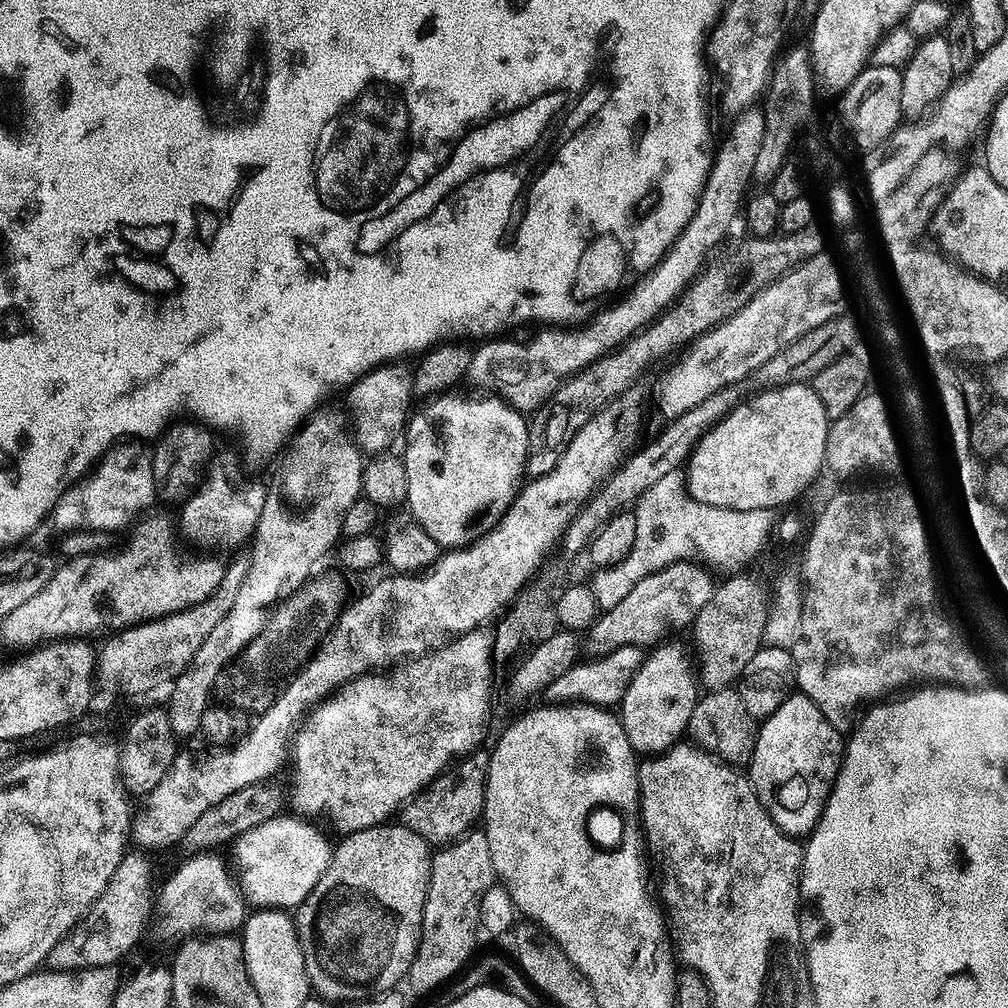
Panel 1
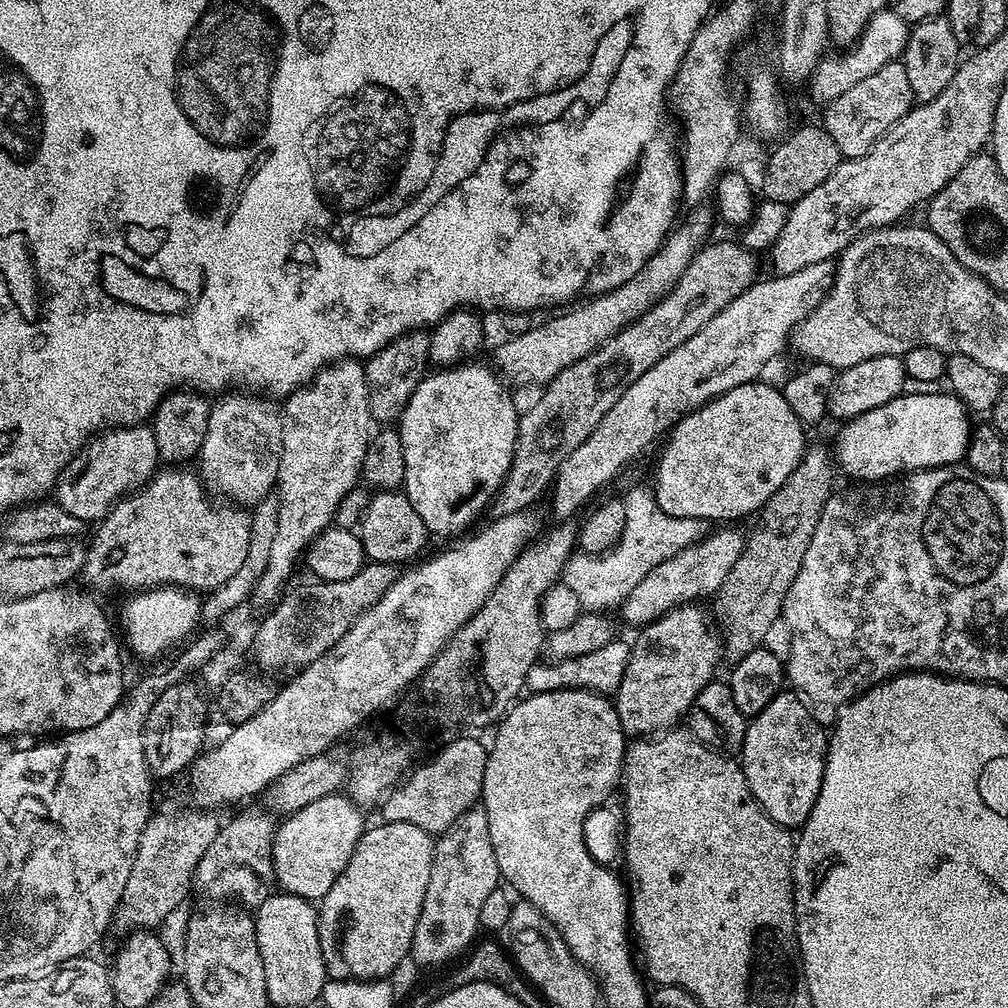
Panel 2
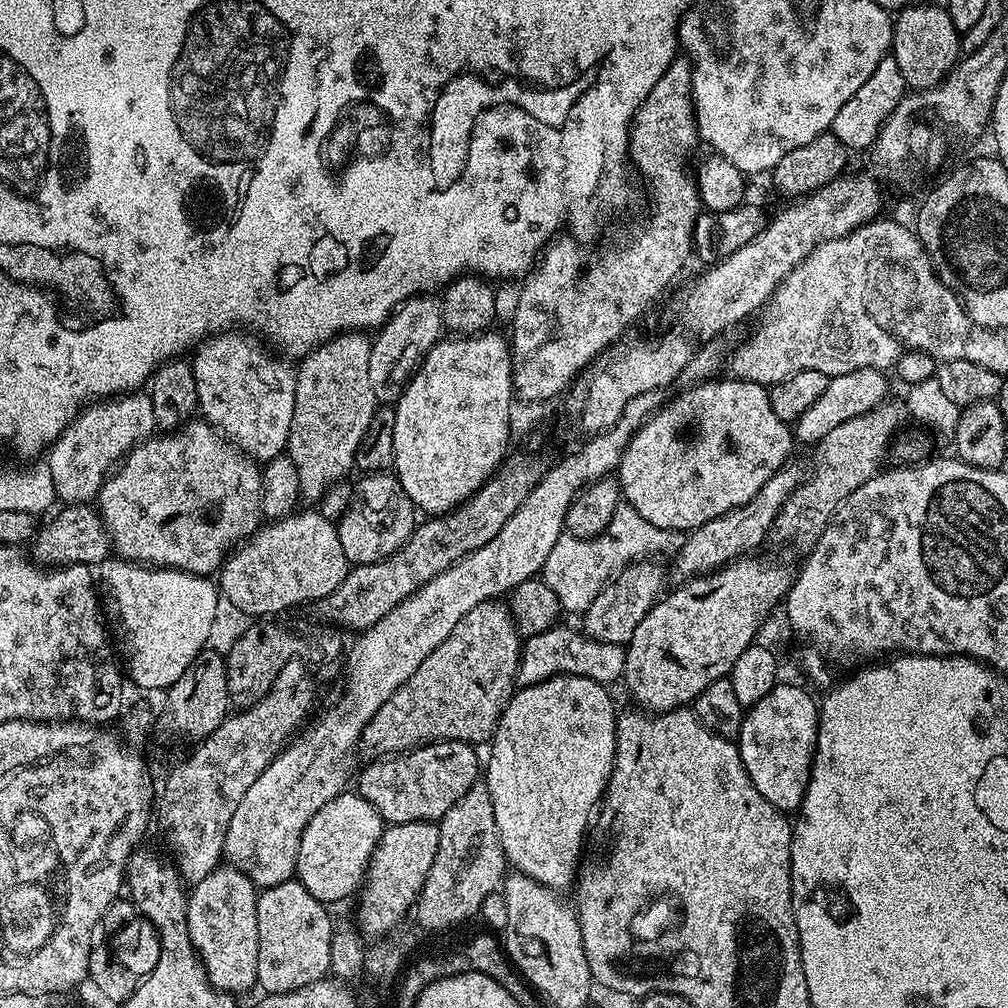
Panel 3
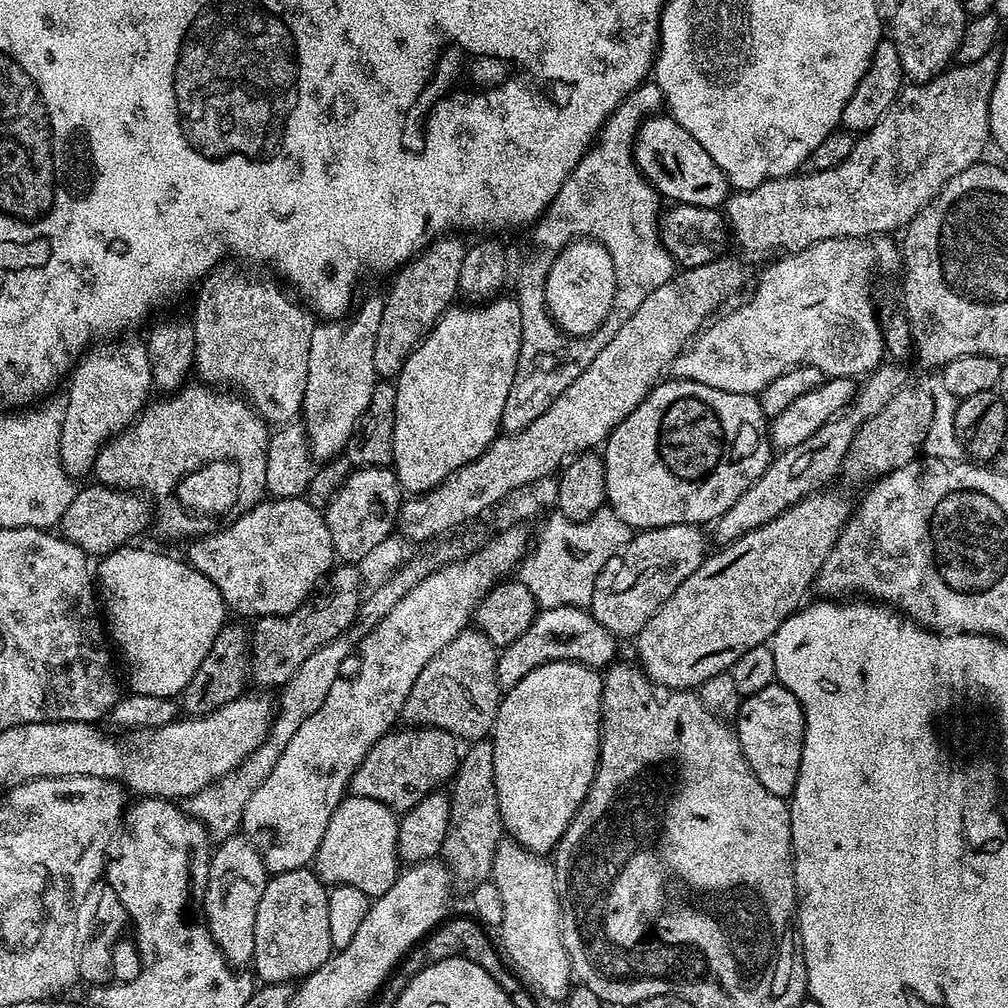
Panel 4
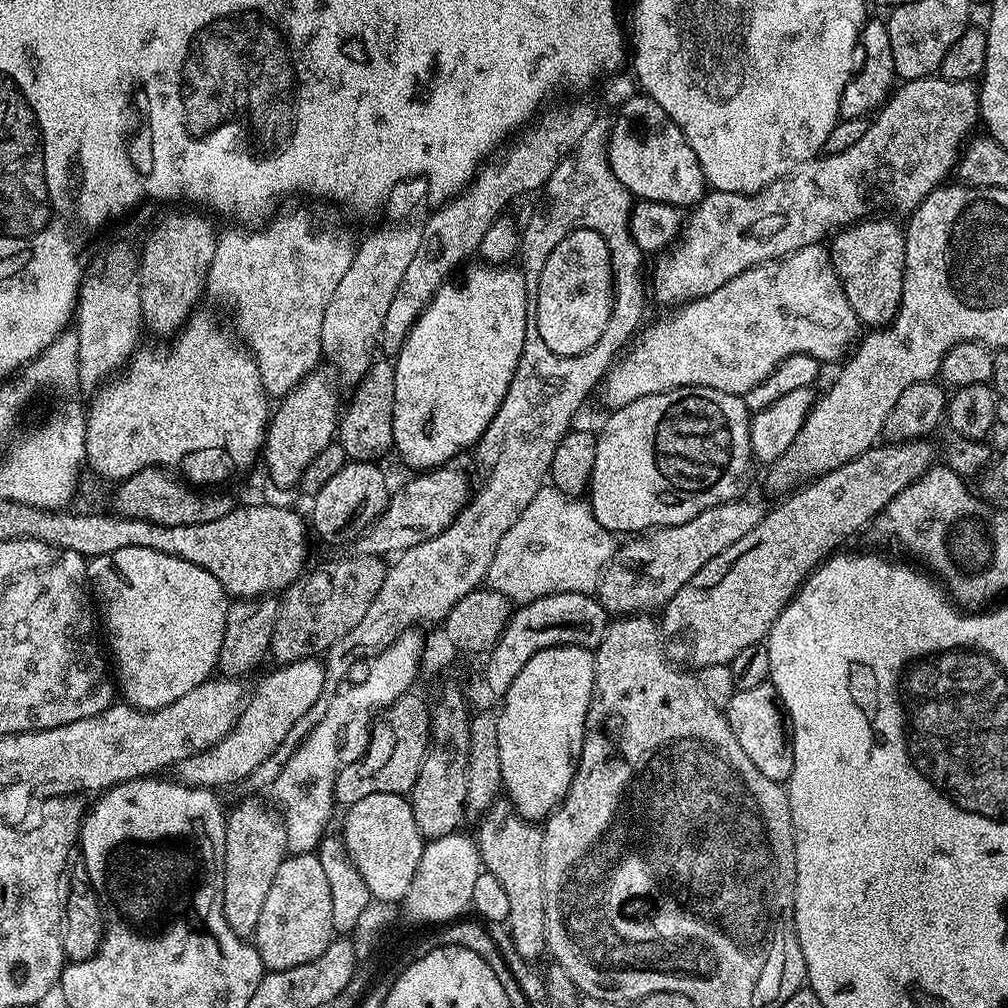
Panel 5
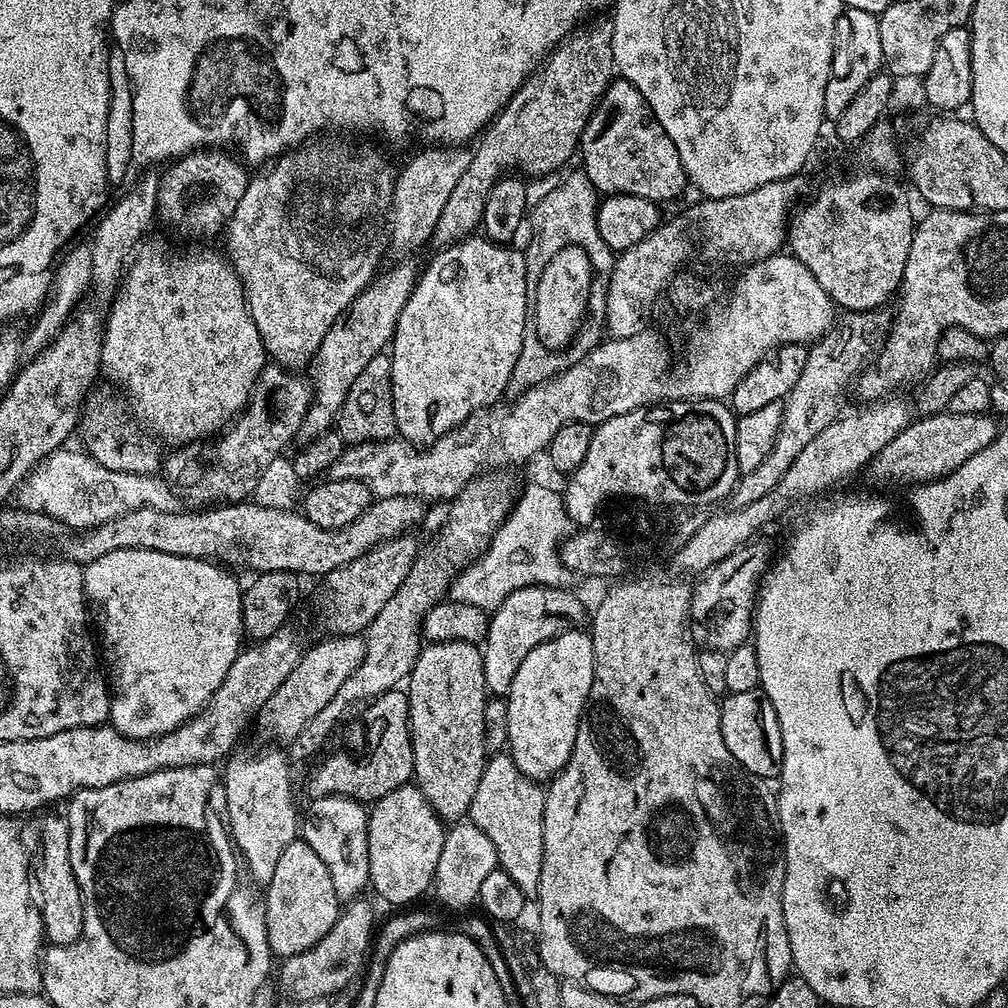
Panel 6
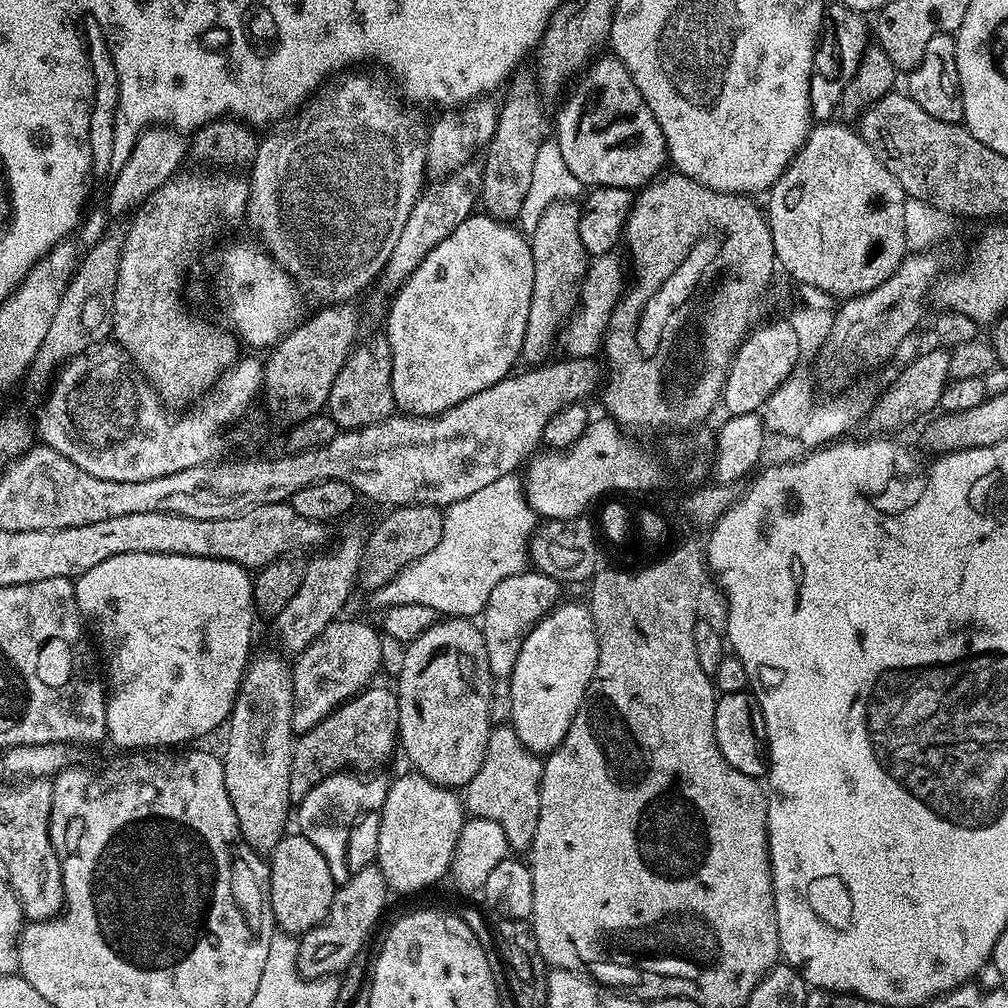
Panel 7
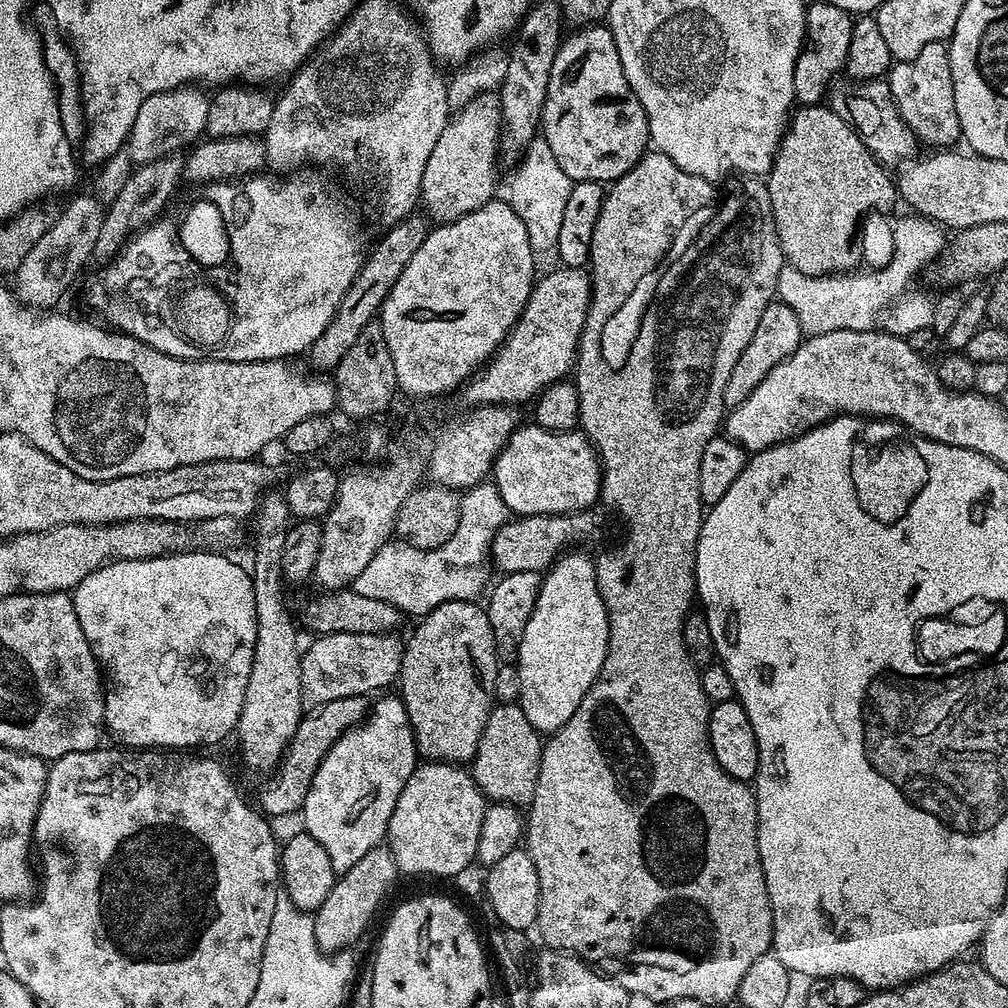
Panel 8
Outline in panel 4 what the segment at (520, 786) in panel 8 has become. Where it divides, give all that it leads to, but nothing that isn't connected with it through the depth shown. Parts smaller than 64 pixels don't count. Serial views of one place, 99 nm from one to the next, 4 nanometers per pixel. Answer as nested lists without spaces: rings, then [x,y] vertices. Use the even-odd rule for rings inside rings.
[[[501,839],[494,850],[490,879],[494,886],[498,886],[498,894],[502,897],[502,922],[498,935],[503,955],[541,997],[544,995],[548,1000],[563,1002],[574,987],[574,977],[572,963],[562,942],[556,870],[544,860],[547,859],[543,855],[526,850],[517,840]]]

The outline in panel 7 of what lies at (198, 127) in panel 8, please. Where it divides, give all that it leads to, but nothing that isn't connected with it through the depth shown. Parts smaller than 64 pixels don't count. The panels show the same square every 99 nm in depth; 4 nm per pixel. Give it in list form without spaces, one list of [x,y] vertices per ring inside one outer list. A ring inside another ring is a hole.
[[[149,126],[141,132],[130,150],[130,158],[126,158],[122,170],[111,181],[112,189],[108,192],[108,204],[106,203],[107,211],[111,215],[112,212],[116,216],[123,212],[131,213],[137,206],[143,205],[149,196],[153,196],[170,177],[181,171],[183,164],[180,163],[184,156],[186,160],[190,152],[189,141],[186,136],[184,140],[184,136],[183,131],[172,126]]]

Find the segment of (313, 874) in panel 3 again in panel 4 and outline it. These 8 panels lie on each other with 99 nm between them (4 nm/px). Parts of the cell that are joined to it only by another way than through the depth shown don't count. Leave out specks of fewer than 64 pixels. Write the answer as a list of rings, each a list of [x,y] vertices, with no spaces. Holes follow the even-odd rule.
[[[349,795],[334,810],[314,859],[314,871],[325,885],[358,886],[362,894],[375,898],[394,886],[402,861],[396,850],[398,842],[397,813],[382,802]]]

